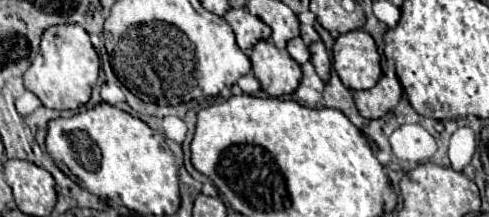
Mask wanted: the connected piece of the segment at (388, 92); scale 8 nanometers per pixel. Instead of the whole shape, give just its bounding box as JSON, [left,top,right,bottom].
[353,76,403,118]

